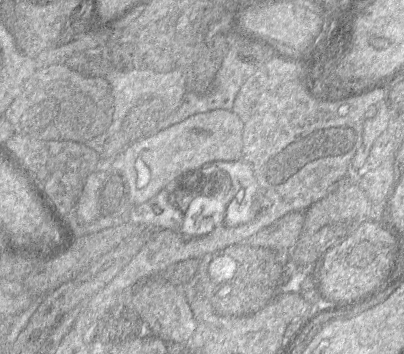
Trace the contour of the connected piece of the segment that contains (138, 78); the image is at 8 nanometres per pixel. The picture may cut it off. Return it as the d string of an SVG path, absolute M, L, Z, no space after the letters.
M112 67L104 78L109 83L114 100L112 122L104 133L83 143L87 147L95 150L99 155L103 154L105 141L114 133L121 130L125 116L140 99L149 97L160 98L165 106L165 117L168 117L180 106L182 99L186 94L185 75L176 67L166 73L159 73L154 69L132 69L130 71L119 71Z

